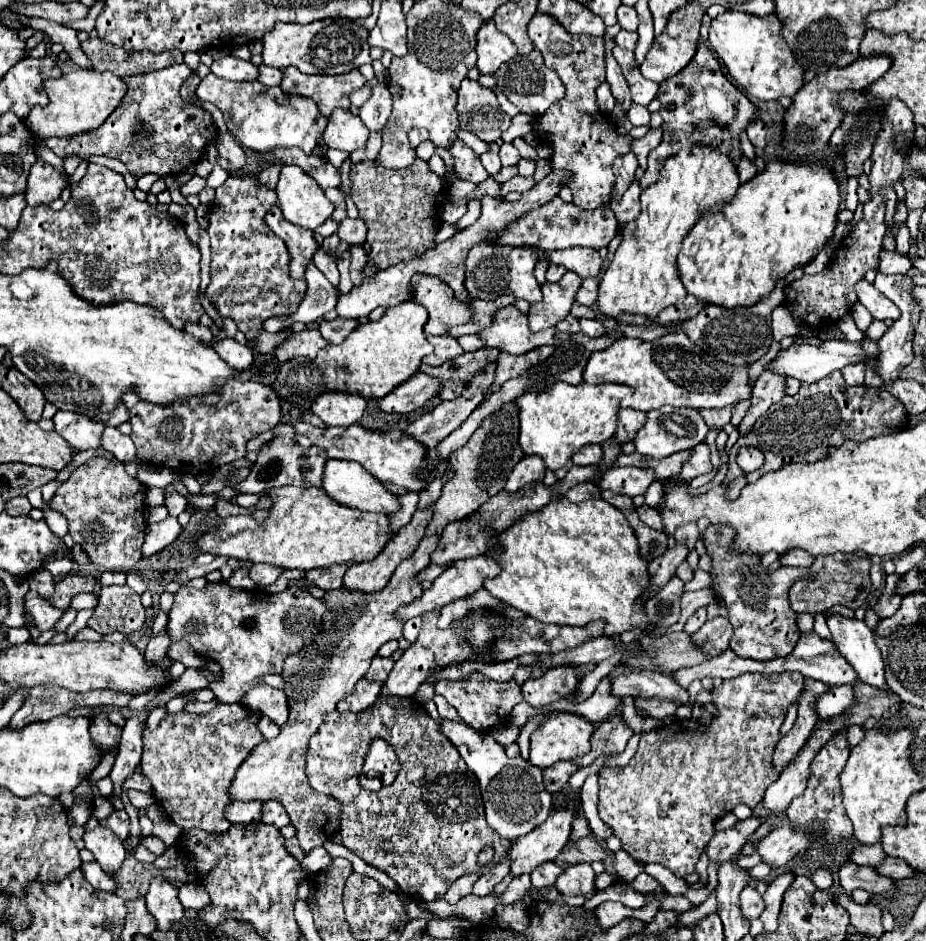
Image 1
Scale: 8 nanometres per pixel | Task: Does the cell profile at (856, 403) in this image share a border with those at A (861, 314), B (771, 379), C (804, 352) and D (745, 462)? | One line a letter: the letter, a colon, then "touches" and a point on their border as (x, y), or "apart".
A: apart
B: touches (762, 415)
C: touches (823, 378)
D: touches (753, 470)

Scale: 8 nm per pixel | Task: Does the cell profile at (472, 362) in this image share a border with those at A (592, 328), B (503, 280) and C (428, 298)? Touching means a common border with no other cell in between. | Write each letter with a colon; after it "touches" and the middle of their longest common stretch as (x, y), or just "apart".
A: apart
B: apart
C: apart

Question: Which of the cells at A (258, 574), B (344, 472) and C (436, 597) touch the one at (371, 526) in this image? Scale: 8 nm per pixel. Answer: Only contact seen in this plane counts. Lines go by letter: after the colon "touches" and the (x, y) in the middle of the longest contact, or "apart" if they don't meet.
A: touches (268, 564)
B: touches (349, 506)
C: apart

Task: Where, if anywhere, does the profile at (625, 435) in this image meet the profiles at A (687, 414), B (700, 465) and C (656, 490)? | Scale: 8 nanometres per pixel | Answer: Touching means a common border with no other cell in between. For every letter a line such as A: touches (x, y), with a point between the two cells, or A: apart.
A: touches (640, 427)
B: apart
C: apart

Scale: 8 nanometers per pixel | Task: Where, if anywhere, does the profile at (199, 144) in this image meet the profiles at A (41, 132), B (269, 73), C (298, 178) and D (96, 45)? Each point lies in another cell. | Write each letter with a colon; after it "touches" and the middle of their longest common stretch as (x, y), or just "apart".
A: touches (102, 123)
B: apart
C: apart
D: touches (153, 70)

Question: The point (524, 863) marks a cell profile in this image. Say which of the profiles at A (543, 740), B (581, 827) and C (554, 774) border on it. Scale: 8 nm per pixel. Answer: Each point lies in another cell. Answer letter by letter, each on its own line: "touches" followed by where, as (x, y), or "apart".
A: apart
B: touches (571, 826)
C: apart

